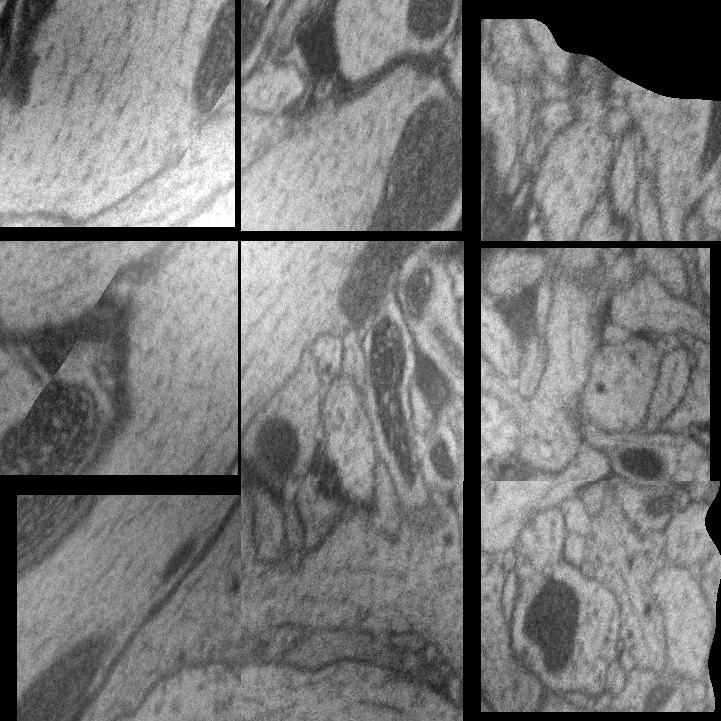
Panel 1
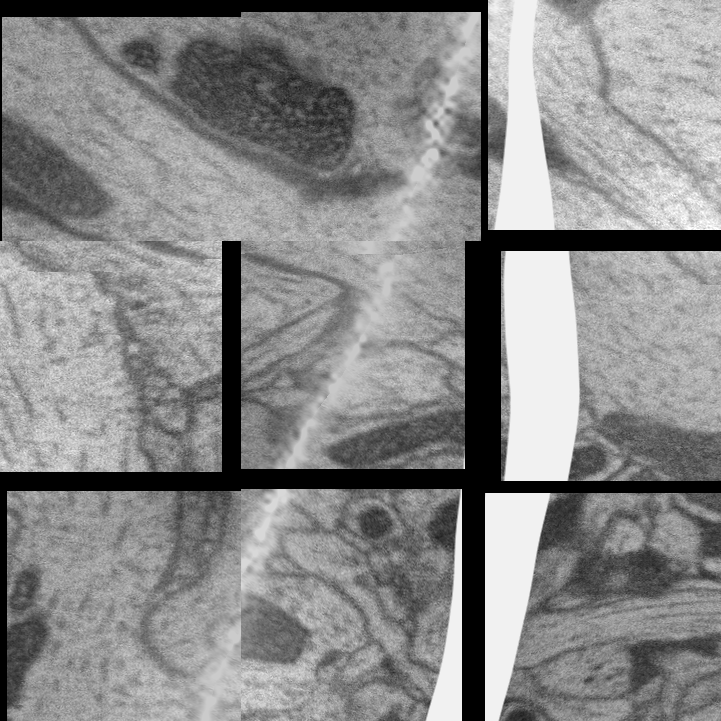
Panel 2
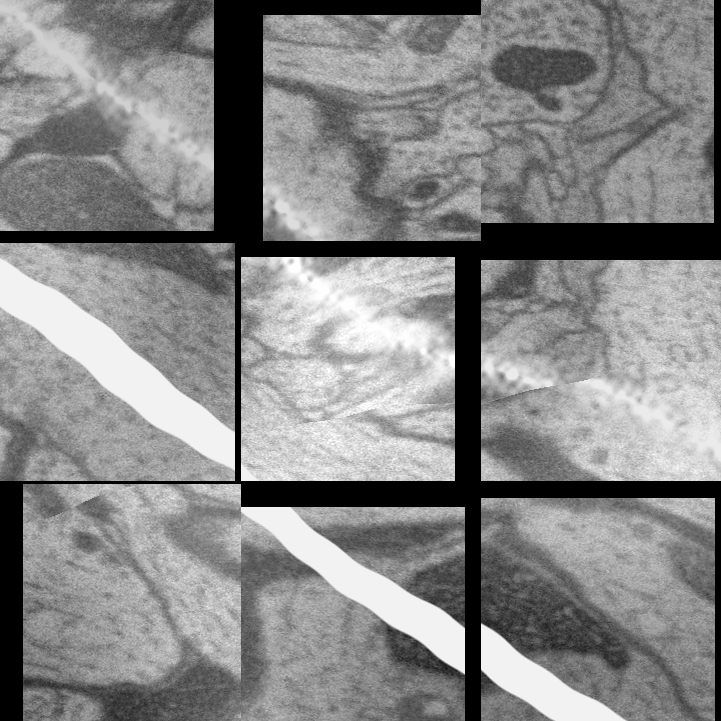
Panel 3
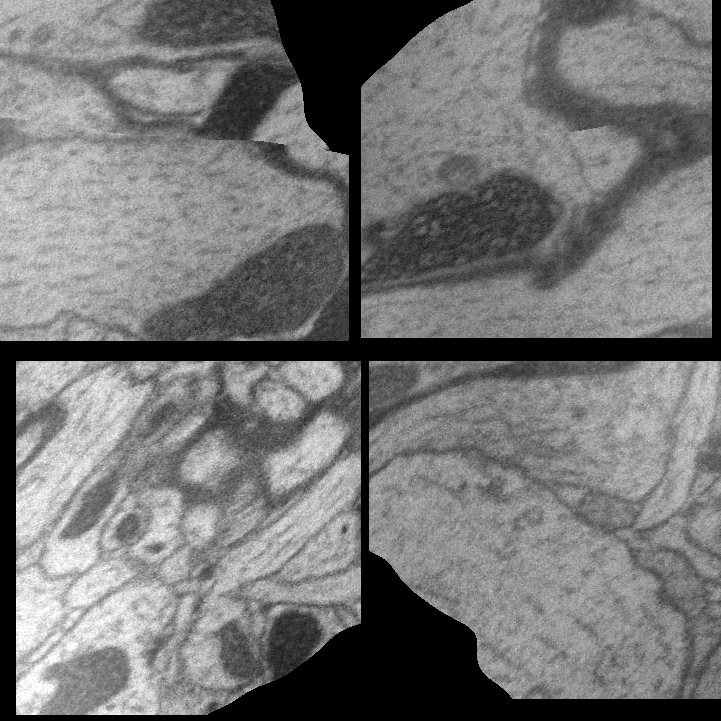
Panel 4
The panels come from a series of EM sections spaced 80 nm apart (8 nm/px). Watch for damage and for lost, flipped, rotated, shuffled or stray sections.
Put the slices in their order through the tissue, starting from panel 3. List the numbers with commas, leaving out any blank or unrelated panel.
3, 4, 2, 1

